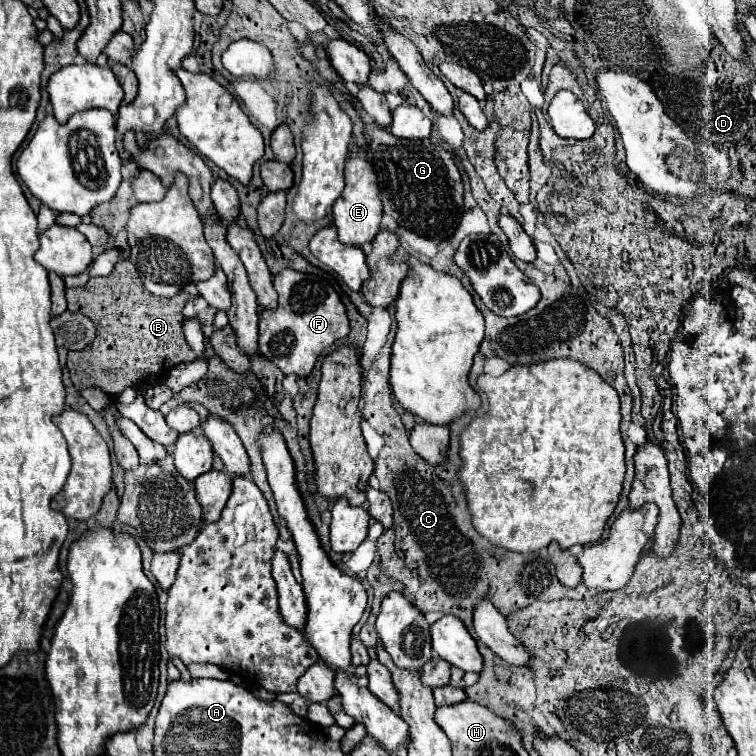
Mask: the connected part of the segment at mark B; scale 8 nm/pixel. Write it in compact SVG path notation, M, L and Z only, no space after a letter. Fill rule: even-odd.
M129 259L119 261L113 273L107 277L91 277L83 287L66 289L67 309L85 313L97 327L97 337L83 351L67 355L71 381L79 391L99 387L103 393L115 399L129 387L139 389L147 385L149 377L163 379L174 366L197 359L181 329L185 319L181 311L189 297L185 293L179 293L177 297L153 295L151 305L147 303L150 295ZM87 295L91 297L87 299ZM109 369L113 369L117 377L105 377L103 373Z

